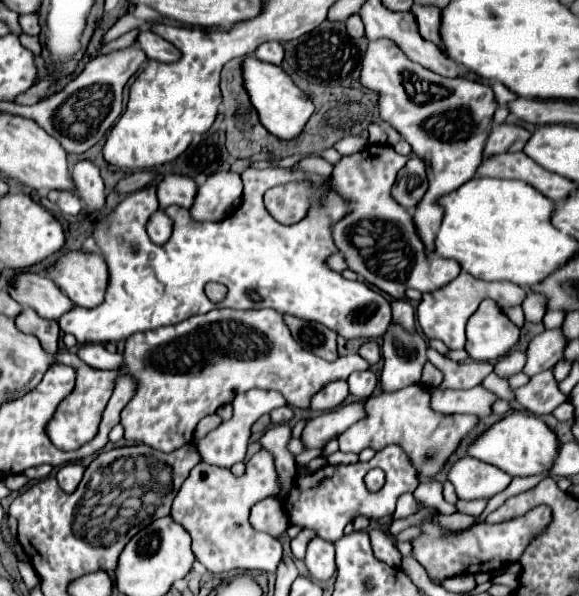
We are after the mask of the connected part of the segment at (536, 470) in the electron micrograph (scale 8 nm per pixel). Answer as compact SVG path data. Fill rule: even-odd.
M515 410L507 414L503 420L495 422L483 434L479 434L467 446L467 456L493 464L509 476L535 476L547 472L553 466L553 460L557 456L557 438L543 420L529 416L523 410Z

